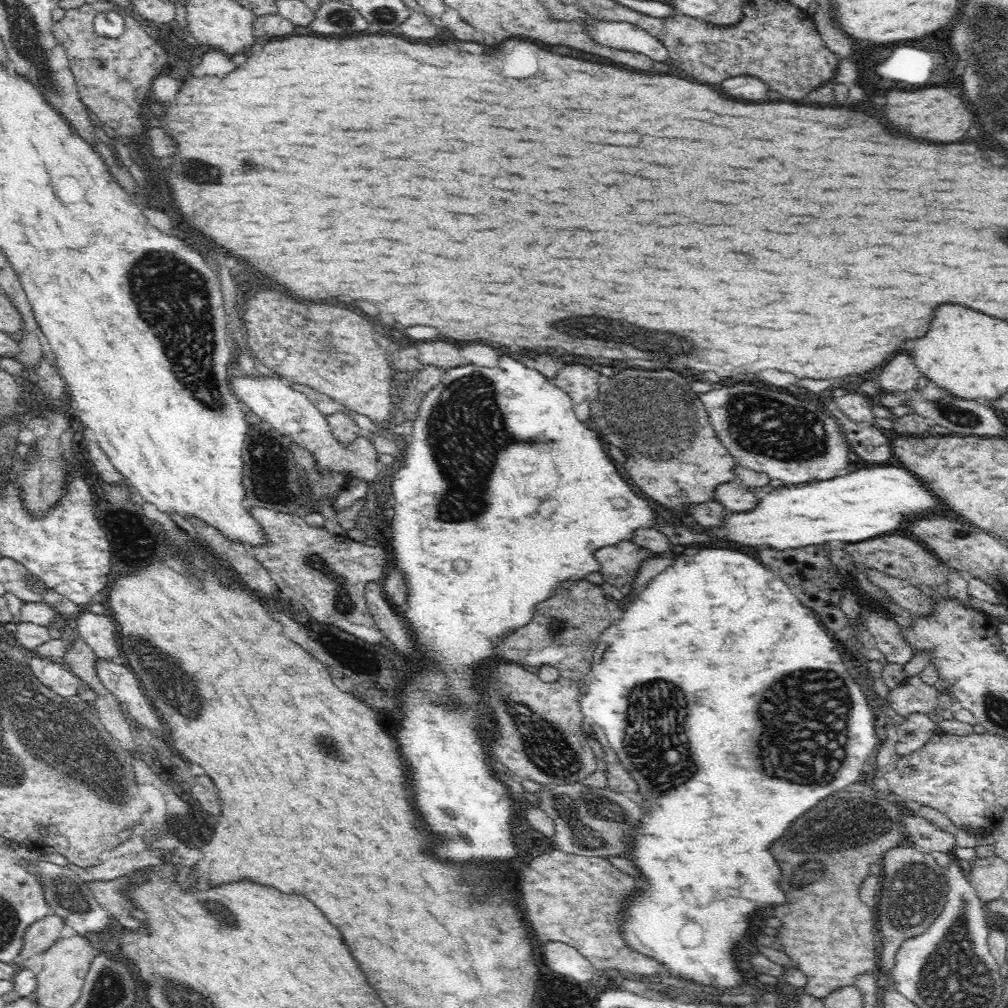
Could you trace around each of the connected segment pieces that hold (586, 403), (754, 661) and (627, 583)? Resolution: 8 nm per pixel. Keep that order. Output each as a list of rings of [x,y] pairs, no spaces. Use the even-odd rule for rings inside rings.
[[[572,364],[560,370],[558,378],[554,380],[556,386],[560,386],[566,394],[574,400],[574,410],[580,420],[586,420],[590,416],[590,402],[594,402],[598,394],[598,378],[602,374],[580,364]]]
[[[710,548],[710,550],[702,550],[702,552],[700,552],[700,554],[696,554],[696,556],[686,556],[686,558],[678,558],[678,564],[676,564],[676,566],[672,566],[672,568],[668,568],[668,570],[664,570],[664,572],[662,572],[662,574],[660,574],[660,576],[658,576],[658,578],[654,578],[654,580],[652,580],[652,584],[650,584],[650,588],[646,588],[646,590],[644,590],[644,592],[642,592],[642,596],[640,596],[640,598],[638,598],[638,600],[636,600],[636,602],[634,602],[634,604],[630,604],[630,606],[628,606],[628,608],[626,608],[626,614],[624,614],[624,618],[622,618],[622,620],[618,620],[618,622],[616,622],[616,624],[614,624],[614,626],[610,626],[610,628],[608,628],[608,630],[606,630],[606,632],[604,632],[604,634],[602,634],[602,640],[604,640],[604,644],[606,644],[606,650],[604,650],[604,652],[602,652],[602,654],[600,654],[600,658],[594,658],[594,668],[592,668],[592,676],[594,676],[594,684],[592,684],[592,686],[590,686],[590,692],[588,692],[588,694],[586,694],[586,698],[584,698],[584,700],[581,700],[581,702],[580,702],[580,708],[581,708],[581,709],[582,709],[582,712],[583,712],[583,714],[584,714],[584,716],[588,716],[588,718],[590,718],[590,720],[592,720],[592,722],[594,722],[594,724],[598,724],[598,726],[602,726],[602,728],[604,728],[604,730],[606,730],[606,734],[608,734],[608,740],[610,740],[610,744],[612,744],[612,748],[614,748],[614,750],[616,750],[616,752],[618,752],[618,756],[620,756],[620,760],[622,760],[622,764],[624,764],[624,766],[626,766],[626,768],[628,768],[628,770],[630,770],[630,772],[632,772],[632,776],[634,776],[634,778],[636,778],[636,782],[638,782],[638,784],[640,784],[640,786],[642,786],[642,790],[644,790],[644,792],[646,792],[646,798],[648,798],[648,802],[650,802],[650,804],[656,804],[656,806],[658,806],[658,808],[660,808],[660,810],[658,810],[658,812],[656,812],[656,816],[652,816],[652,818],[650,818],[650,820],[648,820],[648,824],[646,824],[646,828],[644,828],[644,830],[642,830],[642,832],[640,832],[640,834],[638,834],[638,836],[636,836],[636,842],[634,842],[634,848],[636,848],[636,850],[634,850],[634,856],[636,856],[636,864],[638,864],[638,866],[640,866],[640,868],[642,868],[642,870],[644,870],[644,874],[648,874],[648,878],[650,878],[650,884],[644,884],[644,888],[646,888],[646,892],[644,892],[644,894],[646,894],[646,896],[644,896],[644,898],[642,898],[642,900],[640,900],[640,904],[636,904],[636,906],[634,906],[634,908],[632,908],[632,920],[630,920],[630,922],[628,922],[628,932],[626,932],[626,936],[628,936],[628,943],[630,943],[630,944],[632,944],[632,946],[634,946],[634,948],[638,948],[638,950],[640,950],[640,952],[644,952],[644,954],[646,954],[646,956],[652,956],[652,958],[656,958],[656,960],[660,960],[660,962],[664,962],[664,964],[666,964],[666,968],[668,968],[668,970],[670,970],[670,972],[672,972],[672,974],[676,974],[676,972],[680,972],[680,974],[678,974],[678,976],[682,976],[682,978],[688,978],[688,980],[698,980],[698,982],[700,982],[700,984],[712,984],[712,986],[720,986],[720,988],[732,988],[732,986],[738,986],[738,984],[740,984],[740,982],[742,982],[742,978],[744,978],[744,976],[742,976],[742,974],[740,974],[740,972],[738,972],[738,968],[736,968],[736,960],[734,960],[734,958],[732,958],[732,956],[734,956],[734,950],[736,950],[736,946],[738,946],[738,942],[740,942],[740,940],[742,940],[742,938],[744,938],[744,934],[748,934],[748,926],[750,926],[750,920],[748,920],[748,918],[750,918],[750,916],[752,916],[752,914],[754,914],[754,912],[756,912],[756,910],[760,910],[760,908],[764,908],[764,906],[760,906],[760,904],[780,904],[780,902],[786,902],[786,898],[784,898],[784,894],[782,894],[782,892],[780,892],[780,890],[778,890],[778,878],[780,878],[780,868],[778,868],[778,864],[776,864],[776,860],[774,860],[774,858],[772,858],[772,856],[770,856],[770,854],[768,854],[768,846],[770,846],[770,844],[772,844],[772,842],[774,842],[774,840],[776,840],[776,838],[778,838],[778,836],[782,836],[782,834],[784,834],[784,832],[786,832],[786,828],[784,828],[784,826],[788,826],[788,824],[790,824],[790,822],[792,822],[792,818],[798,818],[798,816],[800,816],[800,814],[802,814],[802,812],[804,812],[804,810],[808,810],[808,808],[812,808],[812,806],[814,806],[814,804],[816,804],[816,802],[820,802],[820,800],[822,800],[822,798],[826,798],[826,796],[828,796],[828,794],[832,794],[832,792],[838,792],[838,790],[842,790],[842,788],[846,788],[846,786],[848,786],[848,784],[854,784],[854,782],[858,782],[858,780],[860,780],[860,778],[862,778],[862,768],[864,768],[864,762],[866,762],[866,760],[868,760],[868,756],[870,756],[870,752],[874,752],[874,746],[876,746],[876,733],[877,733],[877,731],[876,731],[876,730],[875,730],[875,727],[874,727],[874,720],[875,720],[875,718],[874,718],[874,716],[872,716],[872,711],[871,711],[871,710],[870,710],[870,704],[868,704],[868,700],[867,700],[867,699],[866,699],[866,695],[865,695],[865,694],[864,694],[864,692],[862,692],[862,690],[860,690],[860,686],[858,686],[858,684],[856,684],[856,682],[854,682],[854,678],[852,678],[852,676],[850,676],[850,674],[848,674],[848,668],[846,668],[846,666],[844,666],[844,660],[842,660],[842,656],[840,656],[840,652],[838,652],[838,648],[836,648],[836,642],[834,642],[834,640],[832,640],[832,638],[830,638],[830,634],[828,634],[828,632],[826,632],[826,630],[824,630],[824,626],[822,626],[822,624],[820,624],[820,622],[818,622],[818,618],[816,618],[816,616],[814,616],[814,612],[812,612],[812,610],[808,610],[808,608],[804,608],[804,606],[802,606],[802,604],[800,604],[800,600],[798,600],[798,598],[796,598],[796,596],[794,596],[794,594],[792,594],[792,592],[790,592],[790,588],[788,588],[788,584],[786,584],[786,582],[782,582],[782,580],[780,580],[780,578],[778,578],[778,576],[776,576],[776,574],[774,574],[774,572],[770,572],[770,570],[768,570],[768,568],[764,568],[764,566],[762,566],[762,564],[760,564],[760,562],[756,562],[756,560],[754,560],[754,558],[750,558],[750,556],[746,556],[746,554],[742,554],[742,552],[734,552],[734,550],[718,550],[718,548]],[[866,716],[871,716],[871,717],[870,717],[870,734],[868,734],[868,736],[866,736],[866,726],[864,726],[864,722],[862,722],[862,720],[864,720],[864,718],[866,718]],[[800,736],[802,736],[802,772],[804,772],[804,774],[802,774],[802,794],[800,794],[800,758],[798,758],[798,756],[792,756],[792,754],[790,754],[790,750],[798,750],[798,740],[800,740]],[[832,760],[834,760],[834,764],[836,764],[836,768],[826,768],[826,766],[828,766],[828,762],[830,762],[830,764],[832,764]],[[814,772],[818,772],[818,786],[814,786],[814,784],[812,784],[812,782],[814,782],[814,780],[816,780],[816,774],[814,774]]]
[[[620,542],[618,546],[608,546],[596,552],[596,558],[604,566],[602,572],[606,582],[618,586],[624,594],[632,590],[642,562],[652,556],[654,554],[650,550],[644,550],[632,542]]]

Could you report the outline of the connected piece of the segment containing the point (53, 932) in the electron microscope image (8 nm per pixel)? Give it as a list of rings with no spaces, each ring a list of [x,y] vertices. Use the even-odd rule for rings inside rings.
[[[54,914],[46,915],[46,918],[31,924],[23,938],[19,961],[30,964],[34,956],[46,951],[57,938],[60,938],[64,926],[65,922]]]

